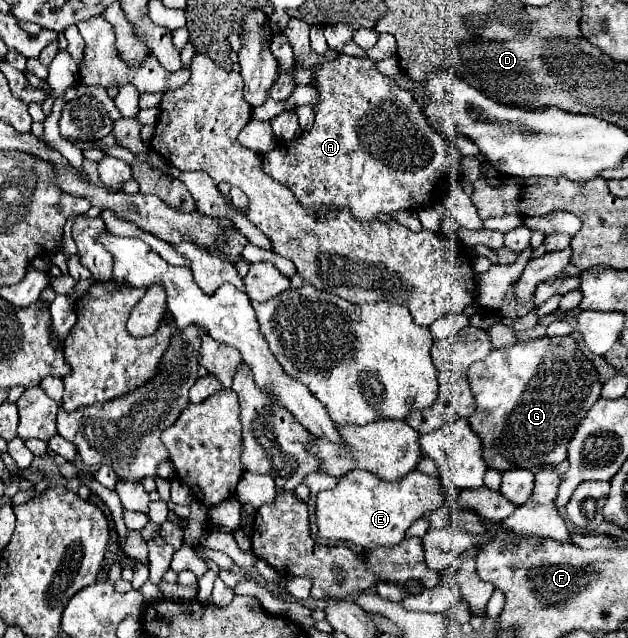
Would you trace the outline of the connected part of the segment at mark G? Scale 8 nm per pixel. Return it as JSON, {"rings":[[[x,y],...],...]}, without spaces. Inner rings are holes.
{"rings":[[[570,335],[538,337],[494,349],[484,361],[472,363],[468,381],[476,397],[476,411],[468,421],[486,443],[486,465],[498,471],[562,463],[578,423],[602,391],[598,371]]]}

